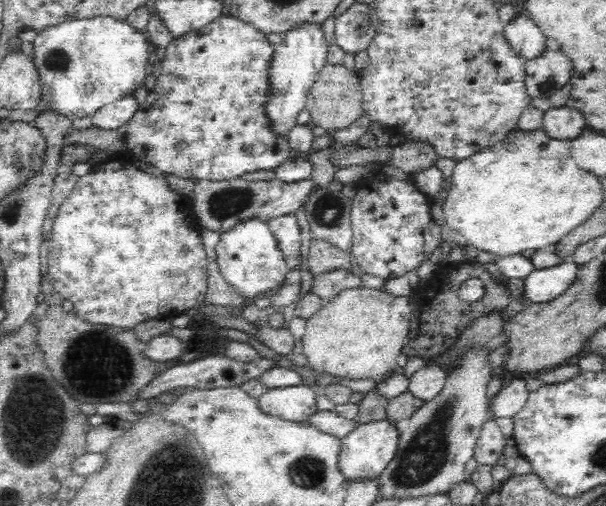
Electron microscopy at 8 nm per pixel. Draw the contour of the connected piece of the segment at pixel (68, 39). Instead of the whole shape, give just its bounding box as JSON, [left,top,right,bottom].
[33,16,151,124]

